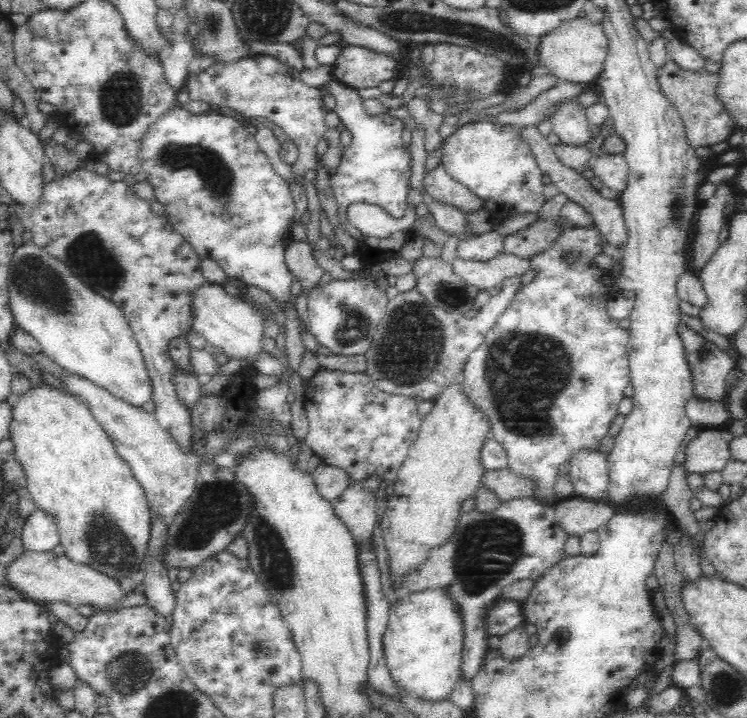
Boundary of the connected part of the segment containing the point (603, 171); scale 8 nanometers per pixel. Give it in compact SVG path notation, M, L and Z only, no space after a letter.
M606 153L598 155L590 167L595 176L599 176L608 188L619 194L625 189L628 165L623 153Z

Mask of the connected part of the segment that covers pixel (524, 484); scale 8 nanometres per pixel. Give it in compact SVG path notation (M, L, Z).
M508 467L502 470L485 470L481 484L496 493L500 502L506 499L534 497L533 478L524 478Z

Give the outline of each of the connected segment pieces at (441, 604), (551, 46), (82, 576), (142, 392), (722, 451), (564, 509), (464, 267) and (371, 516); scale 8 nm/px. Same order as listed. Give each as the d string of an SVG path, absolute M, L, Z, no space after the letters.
M443 589L404 591L399 599L389 606L382 646L383 660L391 678L401 690L422 698L422 701L437 702L448 699L456 681L461 677L461 614Z
M585 17L564 21L560 26L541 37L540 64L546 66L560 81L593 84L603 69L607 55L608 38L601 23L588 22Z
M22 551L5 568L7 580L26 597L40 606L65 602L73 606L92 605L94 609L109 609L126 592L119 581L94 569L88 563L77 563L65 555L56 556L53 551Z
M32 242L23 243L10 261L9 308L16 326L22 327L40 343L41 352L59 364L66 372L88 378L92 383L108 390L116 398L140 407L153 398L153 379L146 369L144 355L134 339L134 333L125 316L114 302L98 294L78 279L66 264L48 255Z
M703 428L688 443L683 465L687 472L703 476L706 472L721 471L730 459L729 442L722 437L721 430Z
M576 495L562 498L554 504L555 515L567 535L597 531L614 516L617 509L606 499L594 501Z
M505 253L486 261L456 258L450 264L466 284L480 291L487 291L514 276L520 278L531 268L531 261Z
M349 485L338 498L331 501L336 516L353 536L356 549L372 542L377 498L378 494Z

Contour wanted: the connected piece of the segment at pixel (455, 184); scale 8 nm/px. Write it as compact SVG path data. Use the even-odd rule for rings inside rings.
M442 164L425 174L423 185L436 201L456 205L464 214L483 208L482 199L472 193L464 183L456 181L452 175L446 173Z

